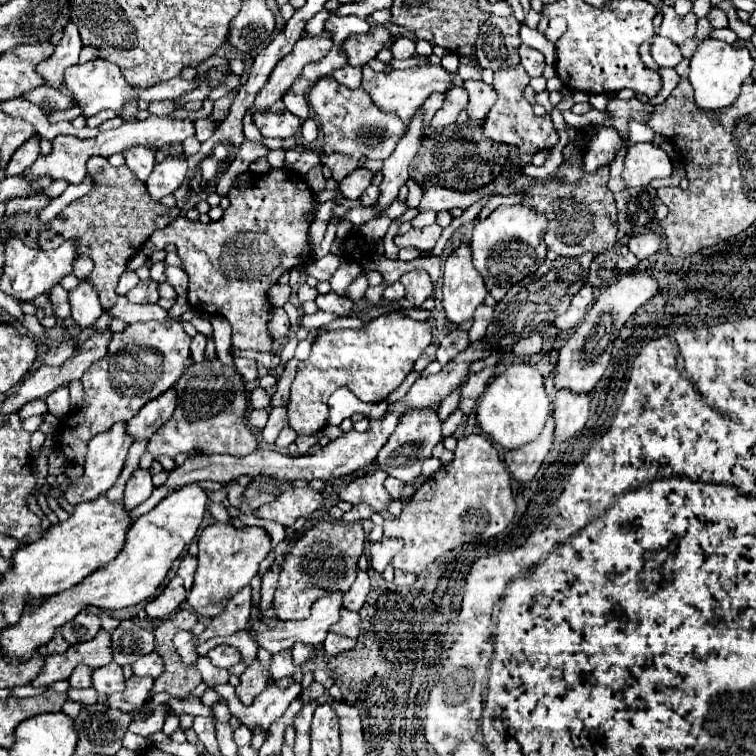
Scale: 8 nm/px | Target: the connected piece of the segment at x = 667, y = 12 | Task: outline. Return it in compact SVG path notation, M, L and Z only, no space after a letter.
M663 4L664 20L662 26L658 28L660 36L670 38L674 44L682 44L686 38L692 38L696 34L696 16L694 14L686 14L686 16L678 16L674 12L672 6Z

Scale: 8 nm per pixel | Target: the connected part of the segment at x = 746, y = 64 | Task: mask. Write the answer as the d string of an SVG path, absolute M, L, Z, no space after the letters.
M704 40L690 58L690 82L694 88L694 102L702 110L722 110L736 102L742 82L750 76L754 60L746 48L732 48L720 40Z

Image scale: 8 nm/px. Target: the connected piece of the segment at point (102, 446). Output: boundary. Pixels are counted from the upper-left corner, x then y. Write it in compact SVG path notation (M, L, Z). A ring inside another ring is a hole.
M126 422L112 424L110 430L96 434L88 444L84 478L78 480L78 482L72 482L72 486L66 490L66 502L74 506L74 504L80 504L80 502L86 502L86 500L94 500L100 494L104 494L108 488L112 488L114 482L118 480L122 468L124 468L124 460L128 456L130 446L132 446L132 436L128 434L128 424Z

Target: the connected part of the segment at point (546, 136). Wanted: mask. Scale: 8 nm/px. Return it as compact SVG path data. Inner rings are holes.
M514 66L494 72L494 88L498 92L496 104L490 108L488 118L484 122L484 134L490 140L506 142L522 148L524 152L538 152L540 148L552 148L558 142L558 132L554 128L552 118L540 118L532 112L532 104L524 98L524 86L528 86L528 74L524 70L516 70Z

